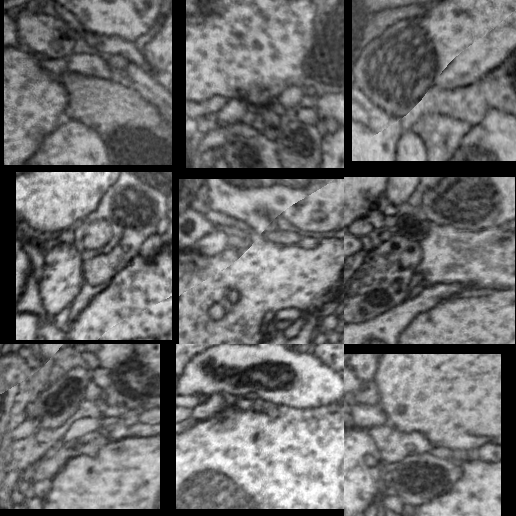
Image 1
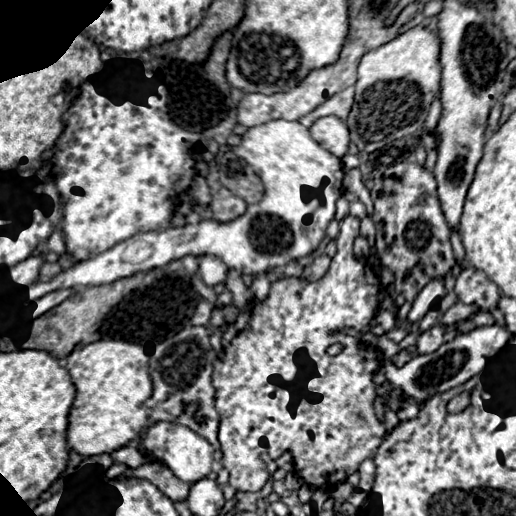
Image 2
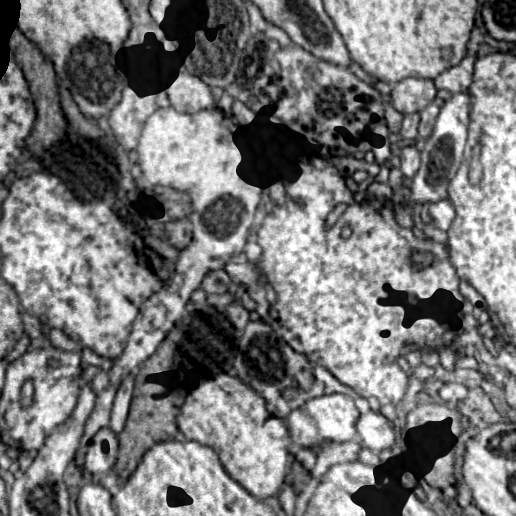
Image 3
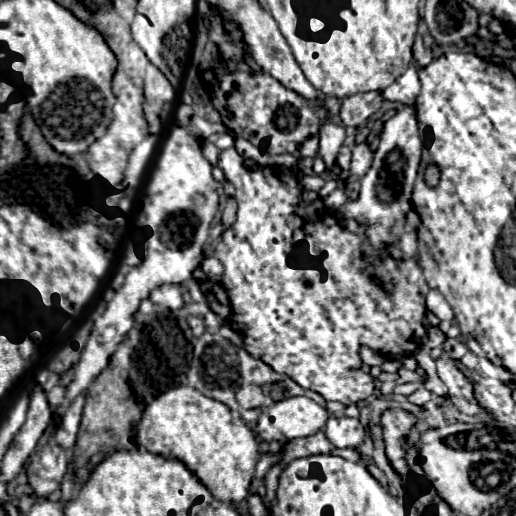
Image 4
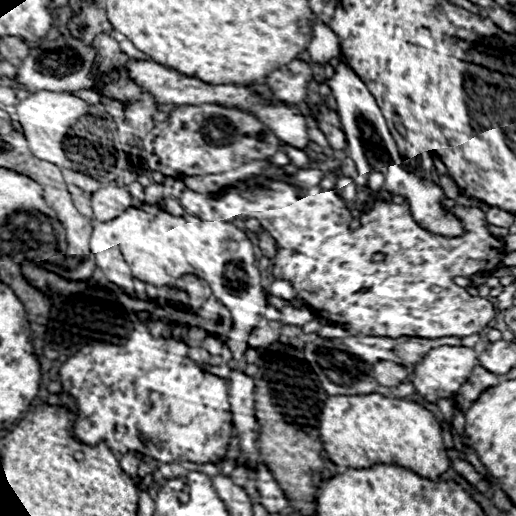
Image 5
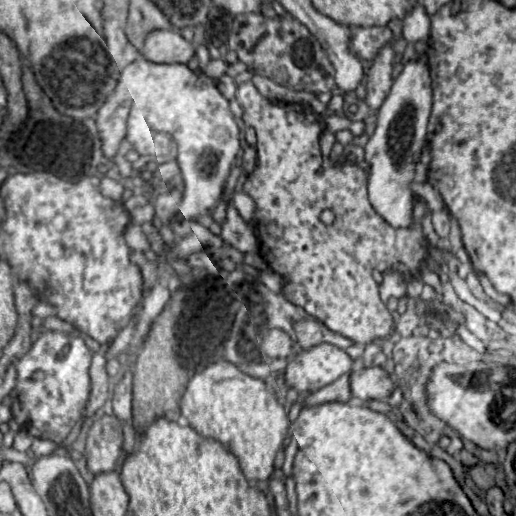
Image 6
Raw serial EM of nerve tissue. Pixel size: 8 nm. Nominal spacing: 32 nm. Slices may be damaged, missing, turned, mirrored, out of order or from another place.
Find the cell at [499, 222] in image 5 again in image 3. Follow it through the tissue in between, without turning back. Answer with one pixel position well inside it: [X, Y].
[467, 290]

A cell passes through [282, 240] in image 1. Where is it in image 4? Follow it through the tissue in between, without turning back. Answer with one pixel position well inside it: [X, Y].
[231, 208]

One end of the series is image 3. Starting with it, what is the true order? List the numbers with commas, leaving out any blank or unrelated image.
3, 2, 4, 5, 6, 1

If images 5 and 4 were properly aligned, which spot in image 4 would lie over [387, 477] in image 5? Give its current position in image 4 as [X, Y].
[179, 478]

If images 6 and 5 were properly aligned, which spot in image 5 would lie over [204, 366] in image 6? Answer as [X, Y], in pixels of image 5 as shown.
[320, 412]

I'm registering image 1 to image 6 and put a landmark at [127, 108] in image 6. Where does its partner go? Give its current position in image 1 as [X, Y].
[364, 119]

